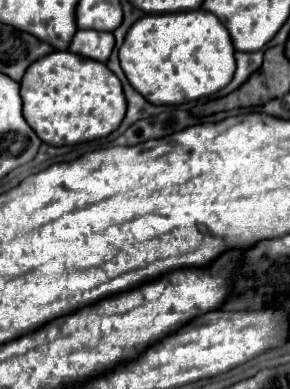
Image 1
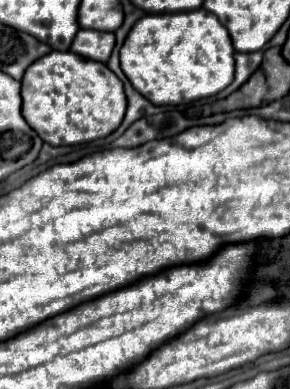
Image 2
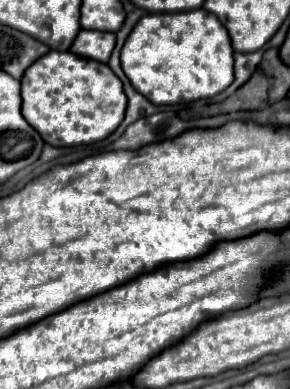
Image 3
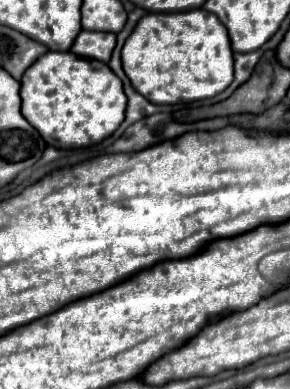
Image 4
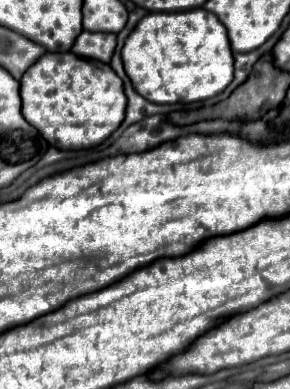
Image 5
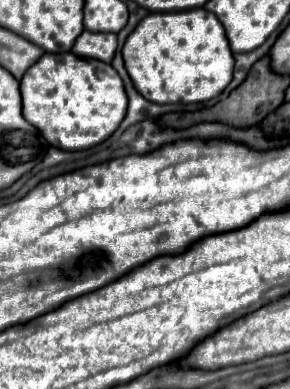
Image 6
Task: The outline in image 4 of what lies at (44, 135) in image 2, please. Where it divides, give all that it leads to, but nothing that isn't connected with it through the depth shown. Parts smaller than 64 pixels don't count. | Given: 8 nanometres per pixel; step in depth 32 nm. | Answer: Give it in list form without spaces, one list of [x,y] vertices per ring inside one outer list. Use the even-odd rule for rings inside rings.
[[[46,52],[24,72],[22,76],[22,116],[40,132],[46,144],[54,148],[82,148],[92,146],[108,138],[124,120],[126,96],[120,84],[120,78],[108,68],[108,64],[100,64],[98,60],[80,58],[72,52]]]

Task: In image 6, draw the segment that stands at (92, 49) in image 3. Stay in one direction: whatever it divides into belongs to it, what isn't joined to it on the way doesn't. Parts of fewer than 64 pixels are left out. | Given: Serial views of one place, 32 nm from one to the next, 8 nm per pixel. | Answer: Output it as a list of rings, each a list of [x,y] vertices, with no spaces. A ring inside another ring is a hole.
[[[84,30],[74,42],[72,52],[76,56],[112,62],[112,56],[116,52],[116,34],[96,34],[96,32]]]

